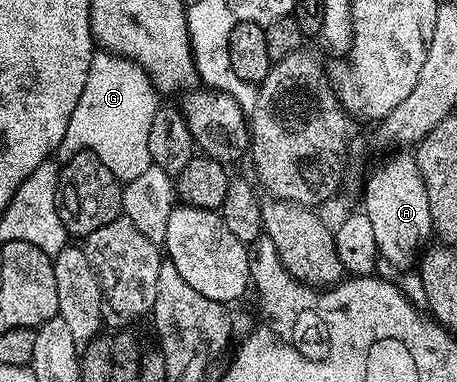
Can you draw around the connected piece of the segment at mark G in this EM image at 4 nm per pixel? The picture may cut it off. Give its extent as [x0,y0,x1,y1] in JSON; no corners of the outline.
[57,50,161,181]

